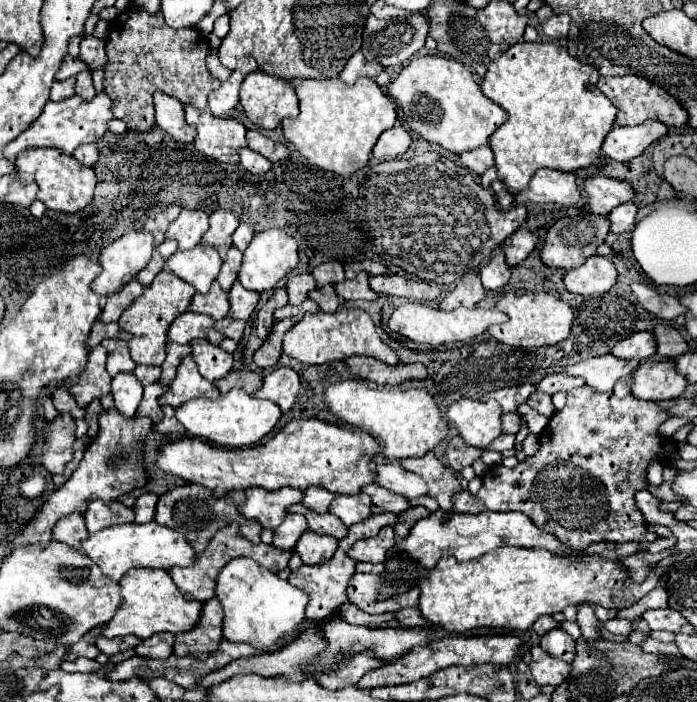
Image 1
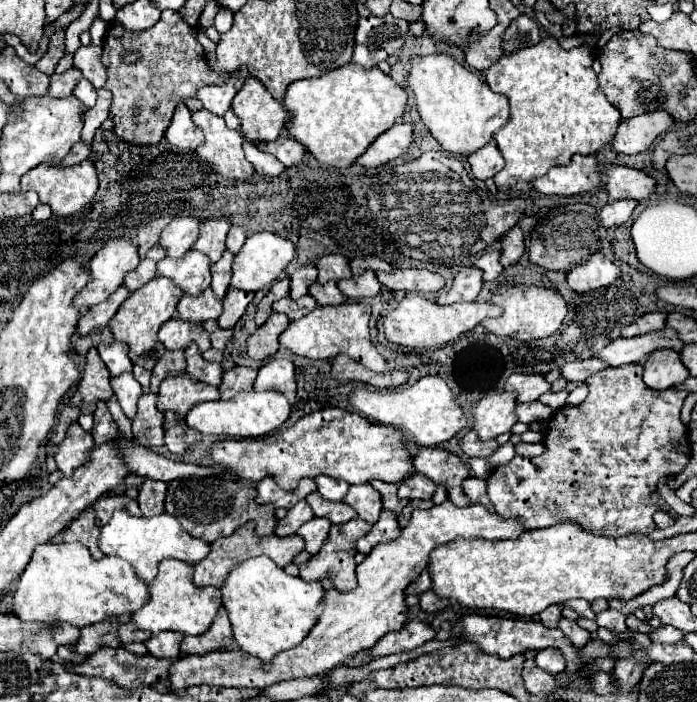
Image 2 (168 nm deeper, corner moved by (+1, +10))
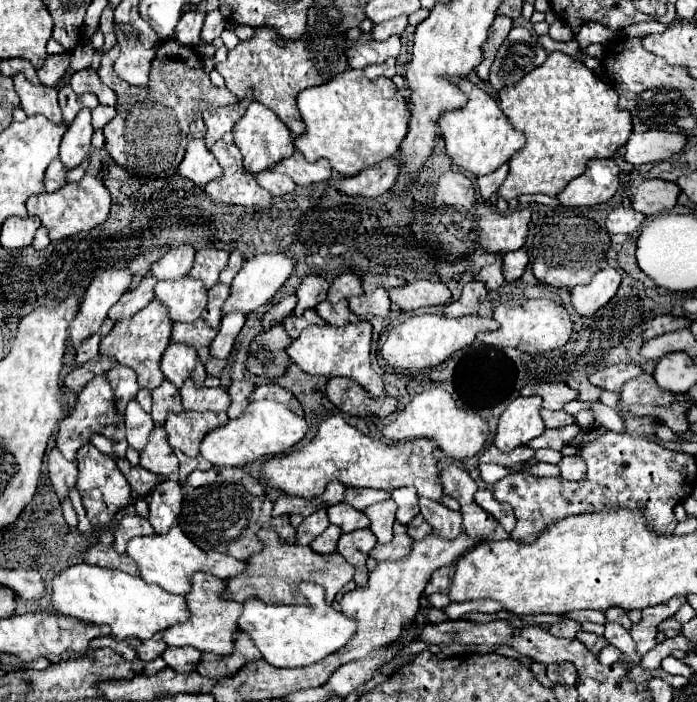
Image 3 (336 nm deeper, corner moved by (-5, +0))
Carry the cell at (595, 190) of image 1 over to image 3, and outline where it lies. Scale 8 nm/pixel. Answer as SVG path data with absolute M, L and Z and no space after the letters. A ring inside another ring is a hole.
M645 180L639 184L637 192L631 198L633 210L643 212L645 216L655 216L659 212L671 210L677 204L679 186L665 180Z

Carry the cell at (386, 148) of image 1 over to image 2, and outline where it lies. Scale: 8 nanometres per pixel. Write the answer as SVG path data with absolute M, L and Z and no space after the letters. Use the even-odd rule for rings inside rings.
M397 122L391 130L383 132L381 138L377 138L363 156L357 158L357 164L361 164L363 168L377 168L395 160L407 150L407 146L411 144L411 136L413 128L409 124Z

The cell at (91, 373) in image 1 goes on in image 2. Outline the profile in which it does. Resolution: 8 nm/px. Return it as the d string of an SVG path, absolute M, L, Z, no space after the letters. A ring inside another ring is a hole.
M91 348L85 358L83 378L77 386L77 392L71 396L69 404L77 406L83 414L93 414L99 400L107 402L113 396L113 388L109 382L109 370L99 360L97 348Z

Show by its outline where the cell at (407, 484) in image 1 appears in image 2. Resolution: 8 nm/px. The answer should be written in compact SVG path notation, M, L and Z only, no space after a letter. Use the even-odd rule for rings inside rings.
M415 472L409 480L407 480L407 486L411 488L411 500L431 500L433 498L433 494L435 494L435 484L429 480L429 478L425 478L425 476L421 476L419 472Z

